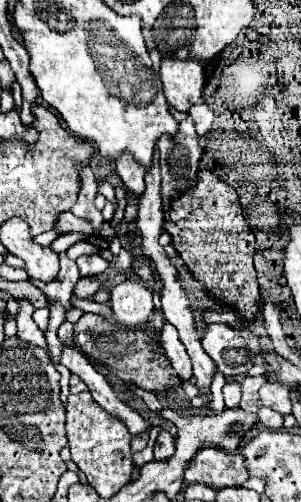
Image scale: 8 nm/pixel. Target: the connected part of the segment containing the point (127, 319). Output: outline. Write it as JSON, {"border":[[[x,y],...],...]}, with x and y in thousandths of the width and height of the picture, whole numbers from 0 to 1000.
{"border":[[[415,558],[369,574],[369,614],[382,637],[409,649],[482,649],[508,629],[502,578],[455,558]]]}

